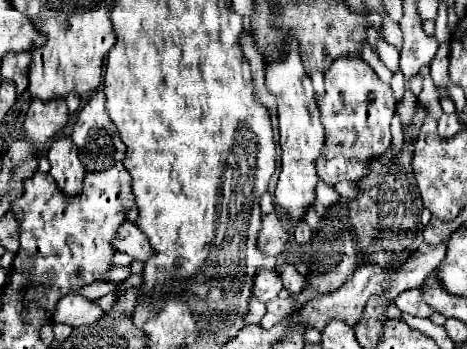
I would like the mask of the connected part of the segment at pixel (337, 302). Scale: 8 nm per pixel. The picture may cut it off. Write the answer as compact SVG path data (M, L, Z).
M423 242L421 248L417 248L409 256L409 260L405 260L401 266L385 268L385 266L361 264L357 268L357 272L353 274L353 280L349 280L349 284L341 286L337 292L333 292L333 296L323 296L321 300L313 300L313 304L309 304L309 312L305 312L305 326L313 326L313 328L321 330L323 324L327 324L329 320L335 318L335 320L343 320L345 324L355 328L359 324L359 320L363 316L363 308L367 306L371 296L383 296L383 298L393 302L401 292L421 288L425 276L429 272L433 272L443 258L445 258L445 244L429 246L429 244Z

